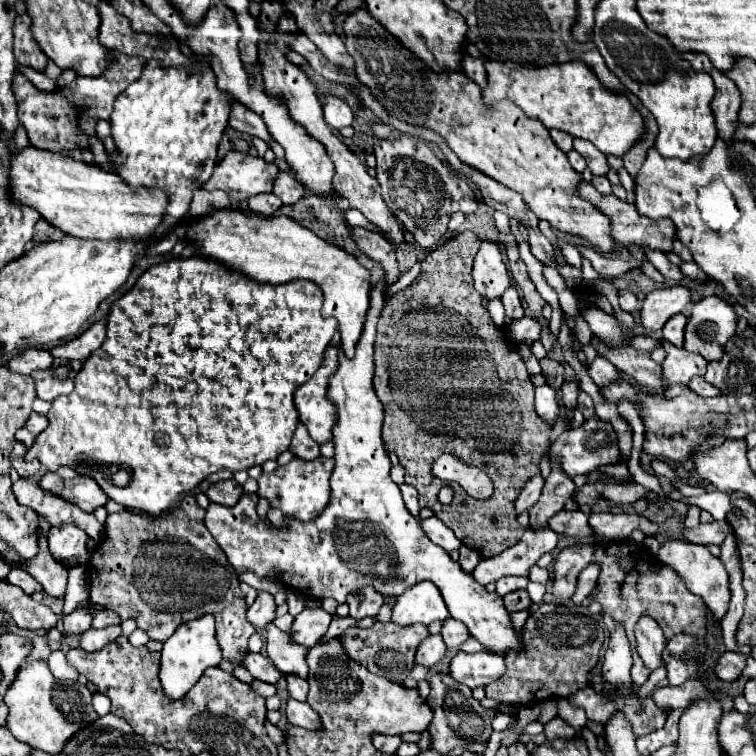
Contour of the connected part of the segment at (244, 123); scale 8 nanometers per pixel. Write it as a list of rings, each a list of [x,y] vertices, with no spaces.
[[[232,101],[232,109],[230,109],[230,127],[240,131],[240,133],[248,133],[252,137],[260,137],[267,144],[270,144],[272,137],[267,130],[264,121],[252,113],[248,107],[240,105],[238,101]]]

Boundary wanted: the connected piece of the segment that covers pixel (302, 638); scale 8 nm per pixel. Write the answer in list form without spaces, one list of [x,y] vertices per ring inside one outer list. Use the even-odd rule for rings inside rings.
[[[322,607],[318,609],[304,609],[292,625],[292,641],[304,645],[304,647],[312,647],[320,641],[320,637],[328,631],[328,625],[332,621],[332,615],[326,613]]]

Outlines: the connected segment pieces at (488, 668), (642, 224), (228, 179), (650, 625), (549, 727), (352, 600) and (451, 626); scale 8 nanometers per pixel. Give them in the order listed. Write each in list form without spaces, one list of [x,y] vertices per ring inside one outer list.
[[[480,651],[480,653],[458,653],[452,659],[450,673],[456,681],[468,685],[470,689],[480,685],[490,685],[492,681],[500,679],[506,671],[504,655]]]
[[[582,181],[580,183],[580,197],[584,197],[586,201],[590,201],[594,207],[598,207],[604,215],[610,217],[612,221],[612,237],[616,239],[618,245],[640,245],[640,247],[648,247],[654,251],[662,251],[662,253],[670,253],[672,251],[672,241],[676,239],[676,227],[672,225],[672,219],[648,219],[644,215],[640,215],[636,211],[634,203],[622,201],[616,195],[600,195],[592,183]]]
[[[230,151],[216,167],[206,191],[222,189],[234,201],[246,201],[258,193],[270,193],[280,169],[276,163],[268,163],[262,157],[254,157],[240,151]]]
[[[642,615],[640,621],[636,623],[636,649],[644,661],[644,665],[648,669],[656,669],[662,663],[662,651],[664,651],[664,633],[660,629],[660,625],[650,617],[650,615]]]
[[[554,717],[550,723],[544,725],[546,739],[574,739],[578,733],[574,727],[566,725],[560,717]]]
[[[366,585],[358,593],[348,595],[346,603],[350,607],[350,617],[356,619],[356,621],[360,621],[364,617],[376,617],[380,605],[384,603],[384,597],[374,587]]]
[[[446,619],[444,623],[442,623],[442,639],[444,639],[444,643],[448,645],[448,647],[460,647],[468,637],[470,637],[470,633],[468,633],[468,629],[462,625],[462,621],[456,621],[456,619]]]

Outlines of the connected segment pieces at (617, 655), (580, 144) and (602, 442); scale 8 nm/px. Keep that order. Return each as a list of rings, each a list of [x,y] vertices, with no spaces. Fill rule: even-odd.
[[[616,625],[602,665],[602,675],[606,681],[630,681],[630,645],[626,639],[626,631],[622,625]]]
[[[574,139],[574,149],[586,159],[586,163],[588,163],[588,167],[590,167],[590,171],[592,171],[594,175],[606,175],[606,173],[610,171],[604,153],[600,153],[598,149],[594,149],[588,141]]]
[[[586,419],[582,427],[568,429],[556,439],[556,443],[552,445],[550,457],[552,457],[552,461],[560,461],[562,469],[570,477],[590,473],[590,471],[594,471],[594,469],[598,469],[602,465],[616,465],[620,461],[618,437],[616,437],[616,433],[614,433],[614,429],[612,429],[612,425],[608,421]]]

